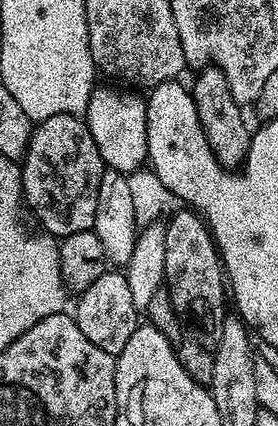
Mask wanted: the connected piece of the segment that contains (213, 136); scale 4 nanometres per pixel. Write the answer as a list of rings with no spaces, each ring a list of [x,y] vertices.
[[[205,65],[197,73],[200,74],[190,81],[190,92],[198,111],[198,123],[210,143],[210,151],[223,169],[239,170],[248,157],[253,135],[253,130],[248,129],[248,121],[244,118],[245,110],[234,99],[234,95],[230,95],[226,75],[222,75],[217,65]]]

